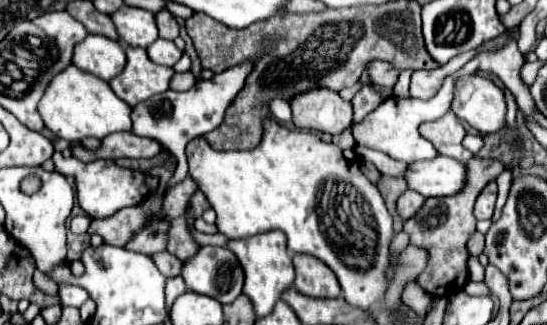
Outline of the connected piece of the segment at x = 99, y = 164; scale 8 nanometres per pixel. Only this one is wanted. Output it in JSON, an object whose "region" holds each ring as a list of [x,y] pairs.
{"region":[[[60,151],[54,153],[54,163],[58,173],[66,175],[66,177],[74,177],[76,181],[76,193],[78,193],[78,201],[80,207],[86,211],[86,215],[90,215],[92,219],[102,219],[108,217],[112,213],[116,213],[118,209],[124,207],[132,207],[138,205],[146,199],[148,189],[144,187],[144,177],[140,171],[132,171],[132,169],[122,169],[118,165],[114,165],[114,161],[110,159],[96,159],[90,163],[84,163],[76,157],[64,159],[64,155]]]}

